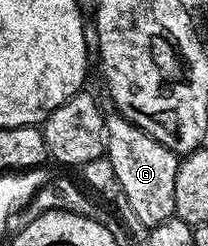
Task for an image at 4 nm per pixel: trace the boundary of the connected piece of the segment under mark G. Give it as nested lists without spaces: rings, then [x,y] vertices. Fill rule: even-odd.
[[[117,111],[105,114],[106,119],[106,152],[104,157],[110,161],[116,179],[120,181],[122,192],[128,201],[128,213],[145,227],[153,227],[164,223],[174,216],[176,207],[176,171],[179,154],[168,147],[156,143],[152,135],[140,131],[128,119],[124,119]]]

